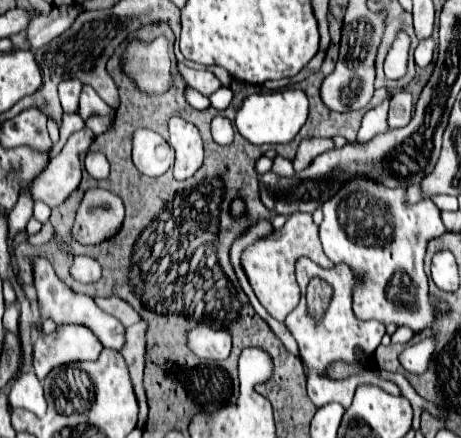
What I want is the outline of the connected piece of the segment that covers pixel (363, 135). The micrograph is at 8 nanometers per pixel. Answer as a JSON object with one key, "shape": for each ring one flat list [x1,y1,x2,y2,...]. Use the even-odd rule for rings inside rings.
{"shape":[[385,100,383,104,367,110,367,114,363,116,363,122,361,122,361,130,357,134,359,144,365,144,365,142,373,140,377,134,391,130,387,124,387,108,389,108,389,102]]}

